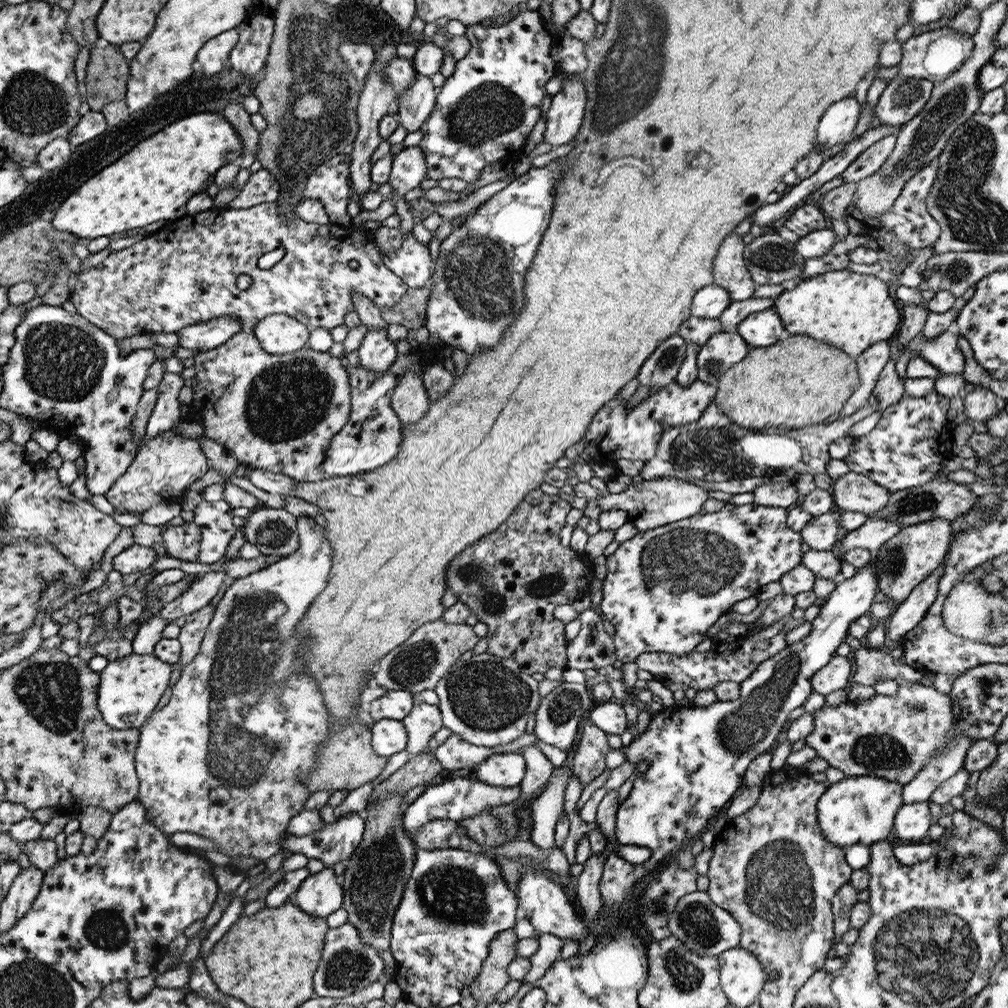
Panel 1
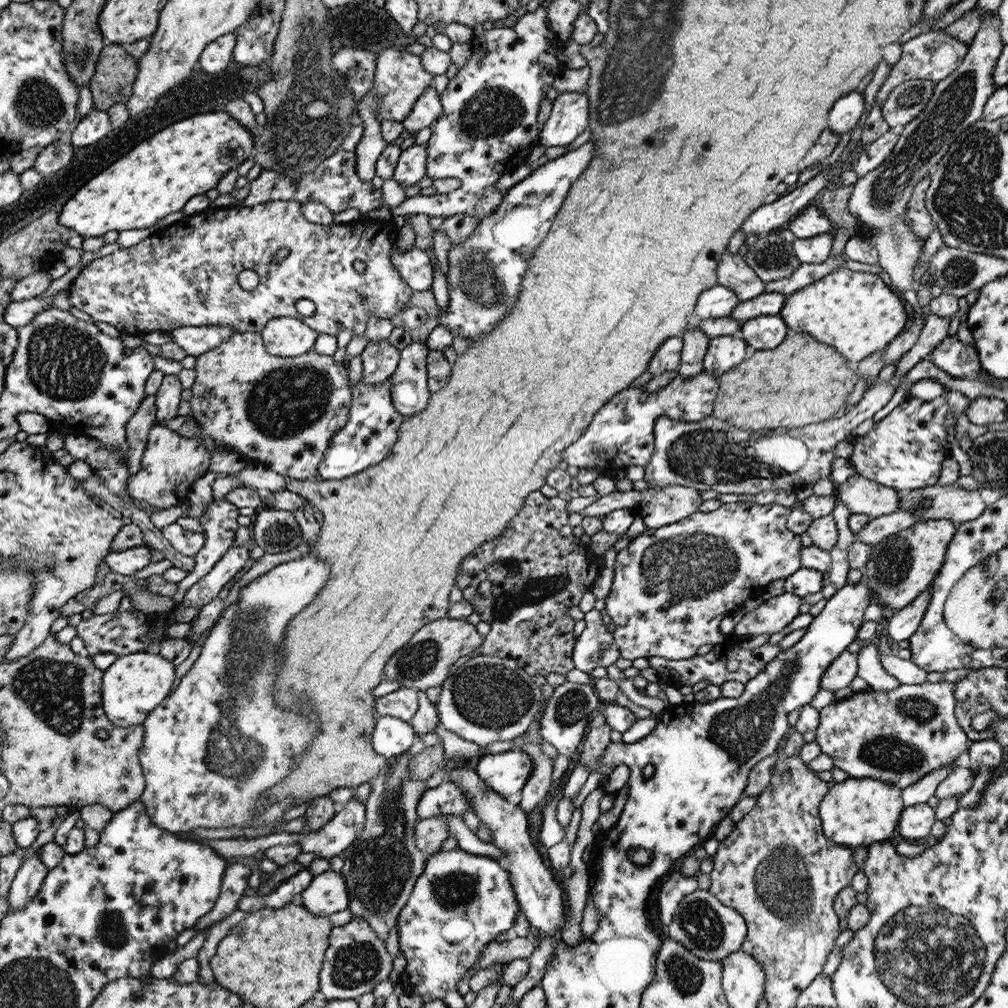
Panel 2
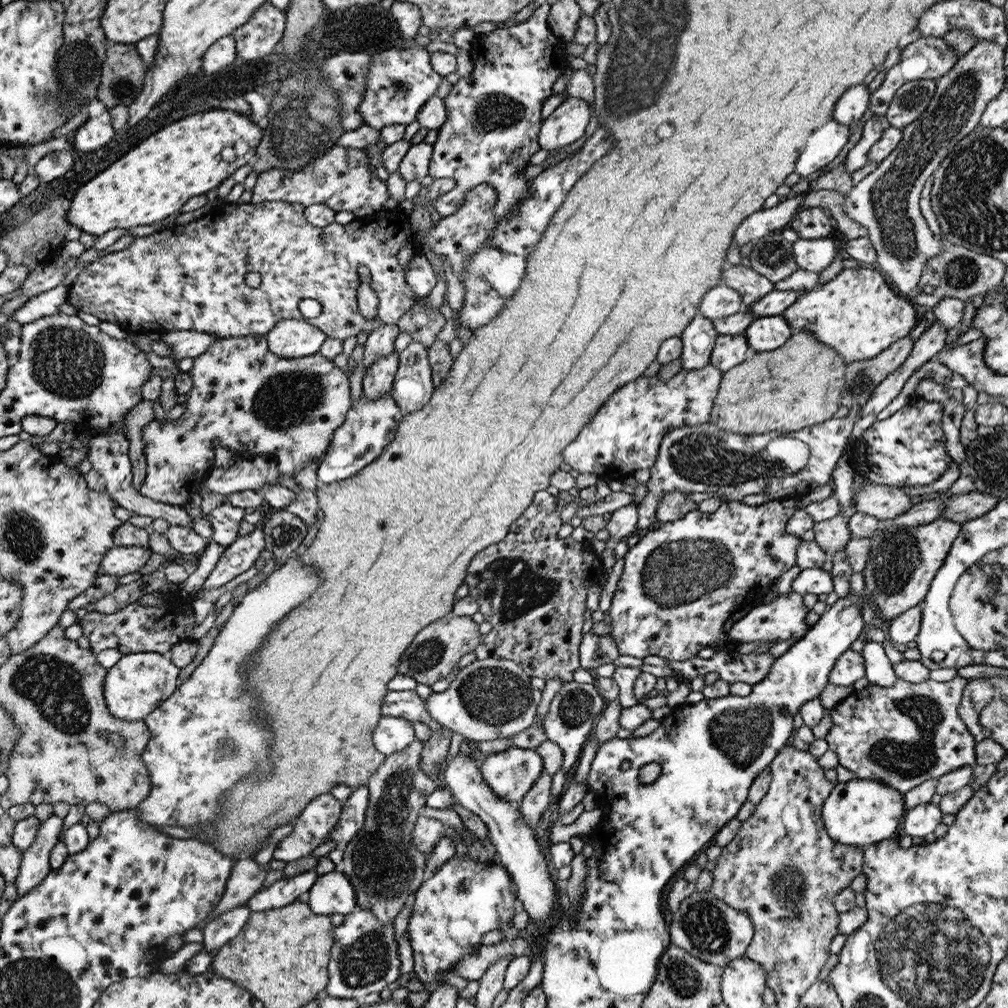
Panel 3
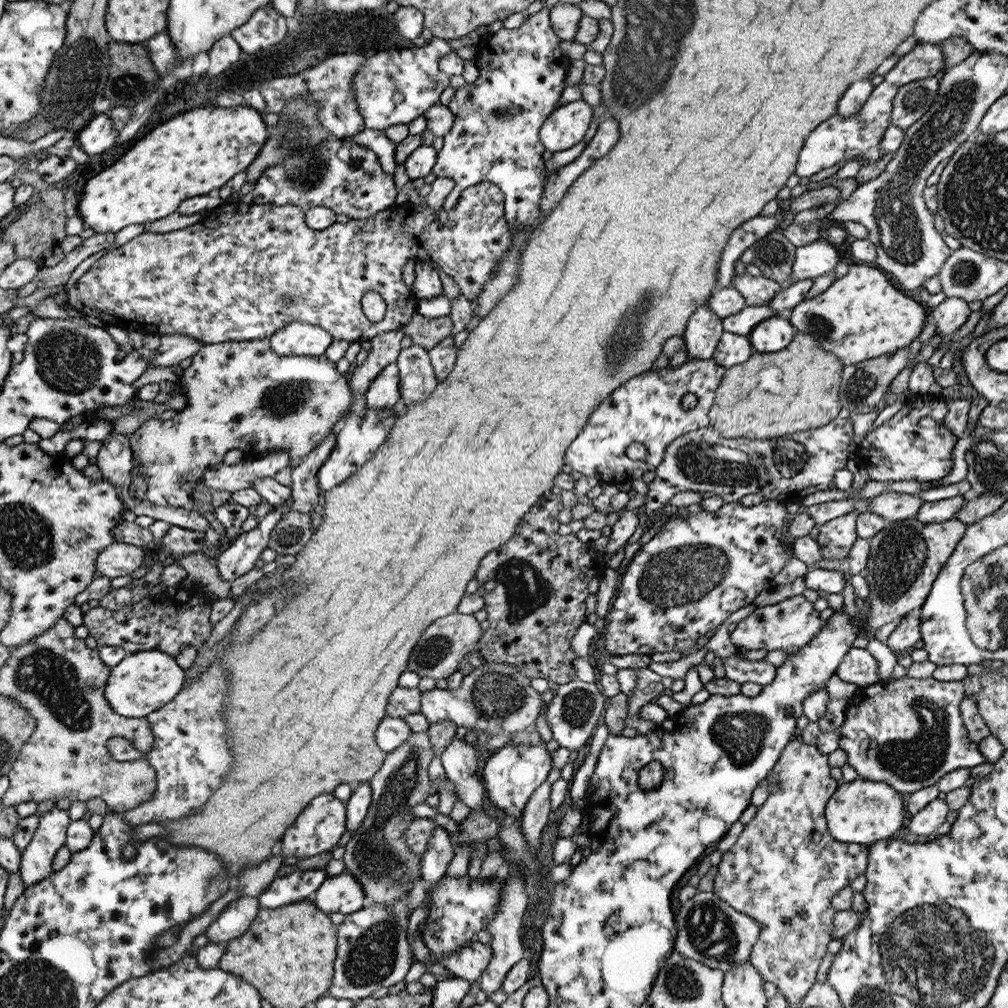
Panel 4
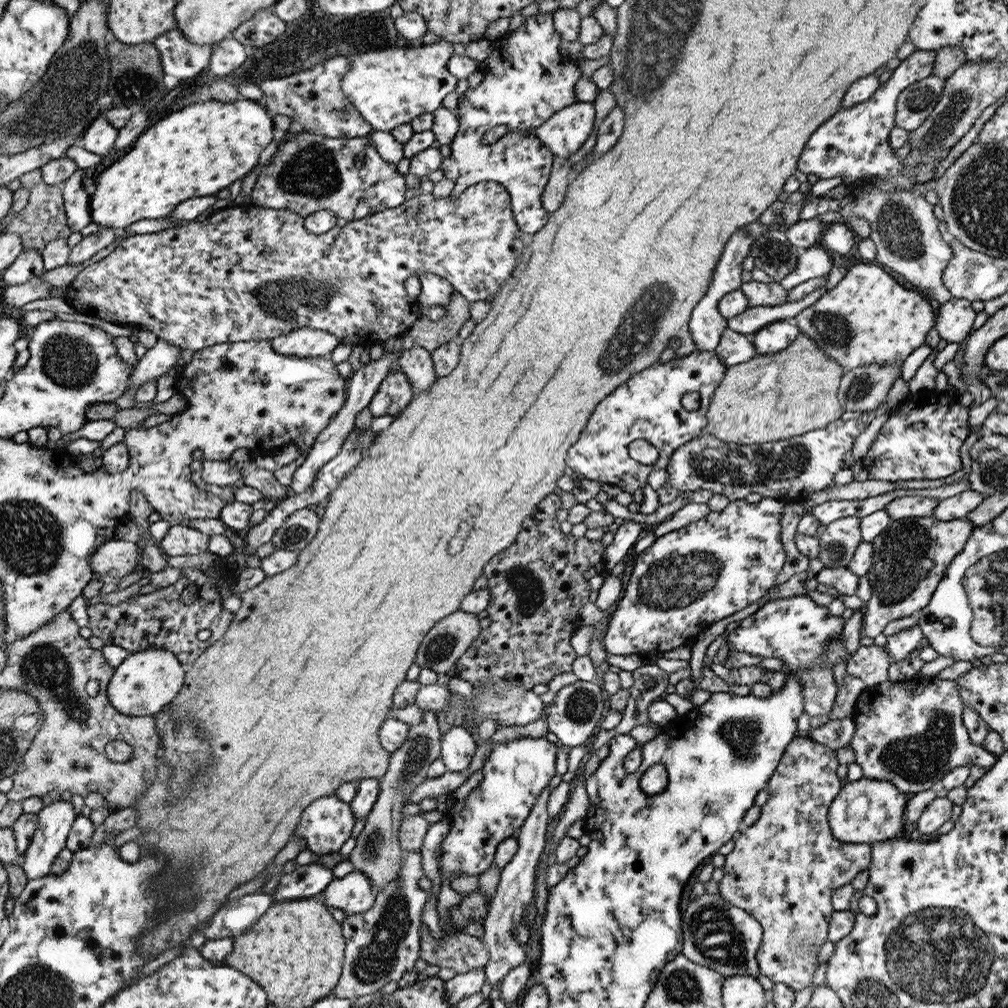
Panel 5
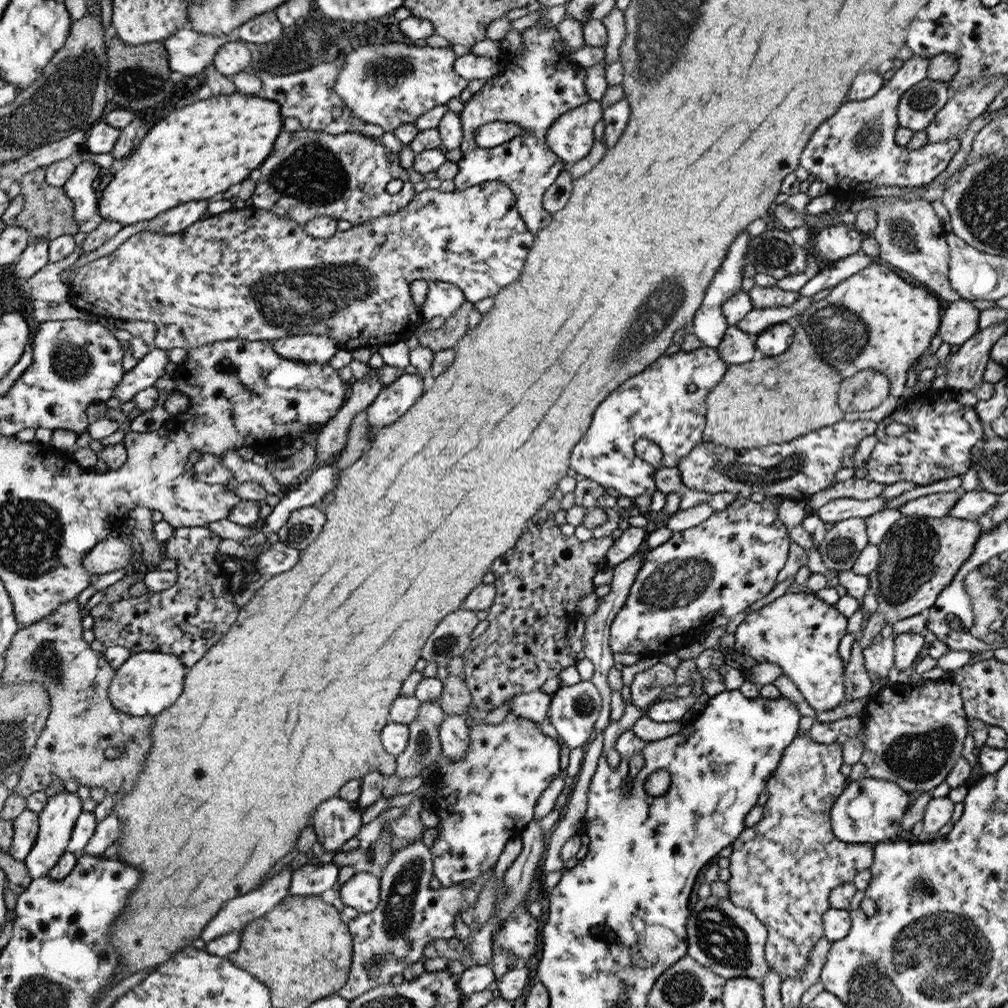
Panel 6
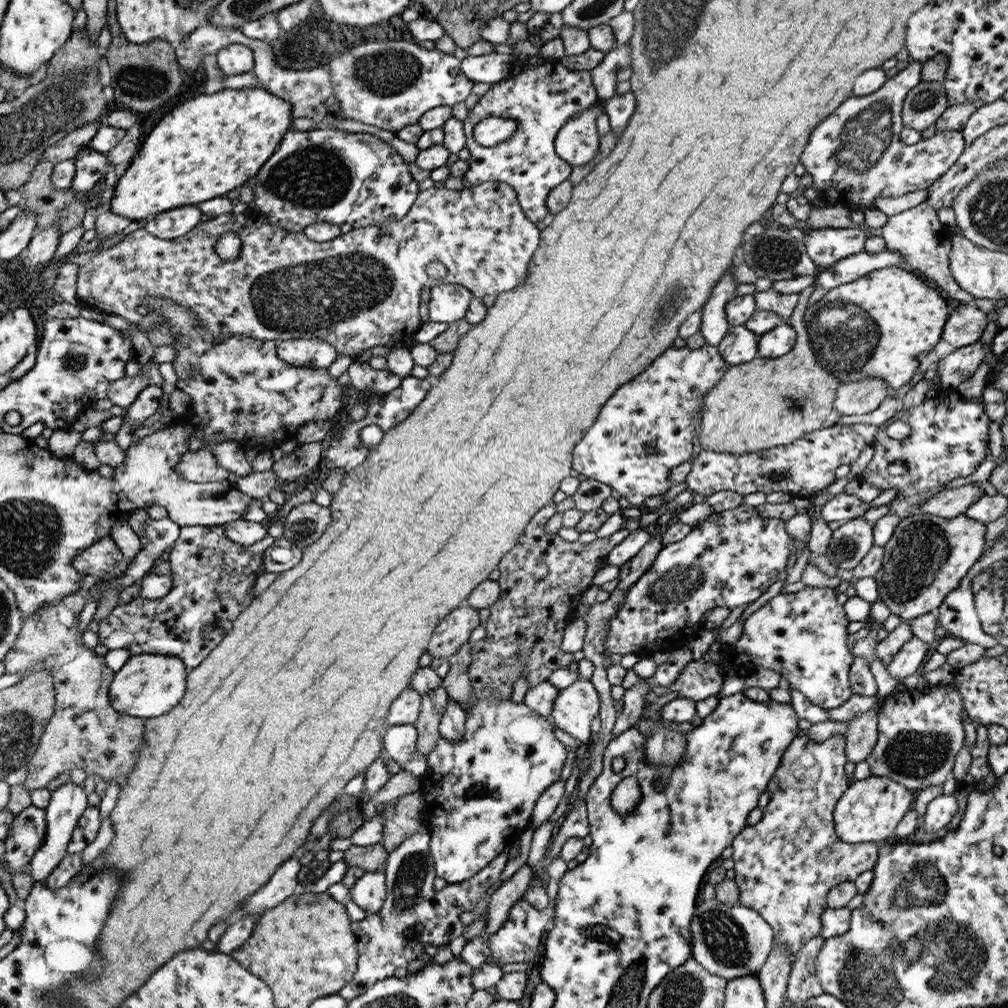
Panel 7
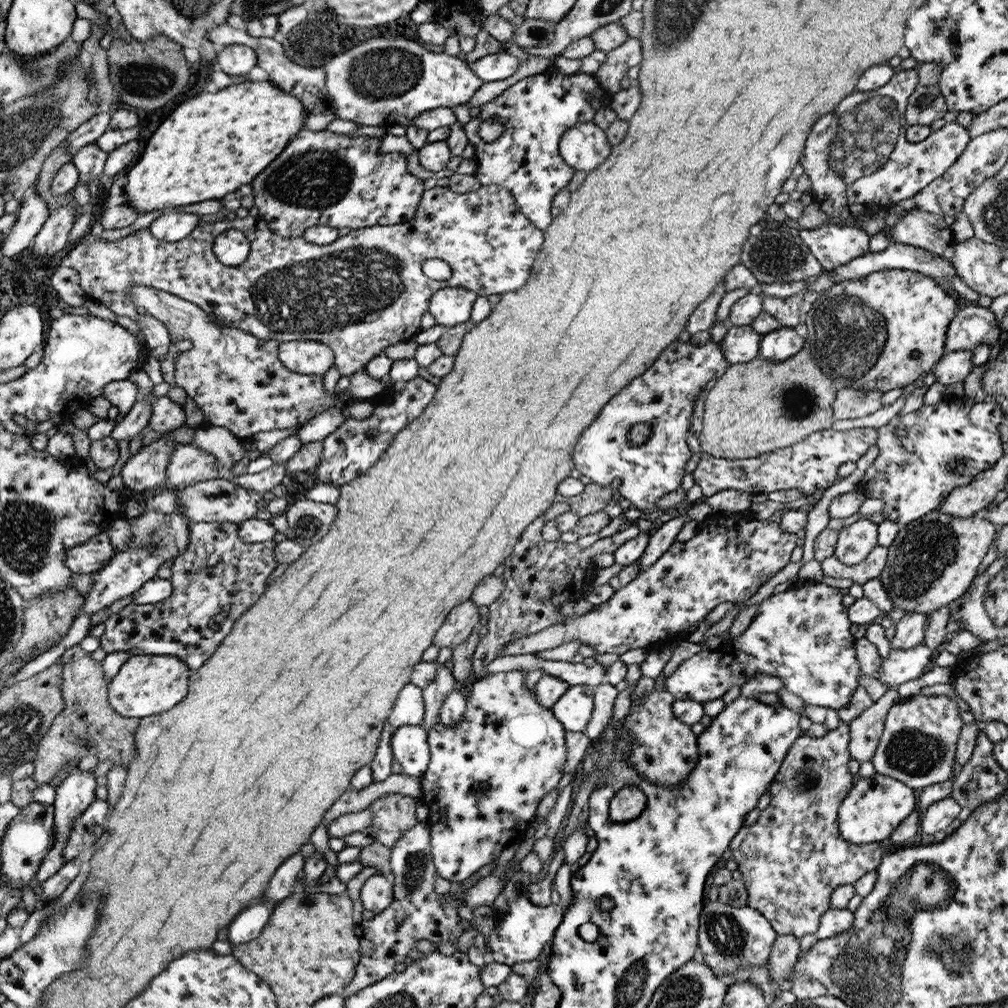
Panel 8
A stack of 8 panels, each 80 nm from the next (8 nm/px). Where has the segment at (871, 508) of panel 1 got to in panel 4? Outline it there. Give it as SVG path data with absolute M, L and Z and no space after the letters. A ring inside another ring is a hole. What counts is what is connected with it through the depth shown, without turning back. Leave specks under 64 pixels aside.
M886 492L876 498L870 498L870 513L882 519L897 521L918 516L918 510L924 504L923 500L915 495Z

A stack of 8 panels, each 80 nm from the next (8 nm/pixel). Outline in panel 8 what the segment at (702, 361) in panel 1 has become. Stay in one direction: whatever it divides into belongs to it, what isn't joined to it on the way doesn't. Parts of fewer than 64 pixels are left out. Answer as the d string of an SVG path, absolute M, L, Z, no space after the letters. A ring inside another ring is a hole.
M729 325L725 337L719 342L724 358L731 364L742 364L760 356L761 338L751 325Z

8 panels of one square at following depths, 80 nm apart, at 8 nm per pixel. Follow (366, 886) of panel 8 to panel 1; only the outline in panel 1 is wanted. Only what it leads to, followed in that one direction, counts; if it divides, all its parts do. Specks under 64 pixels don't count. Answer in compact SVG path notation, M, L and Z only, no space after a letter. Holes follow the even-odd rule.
M325 867L318 873L308 875L299 884L292 899L310 916L326 919L342 907L343 886L340 880L333 868Z

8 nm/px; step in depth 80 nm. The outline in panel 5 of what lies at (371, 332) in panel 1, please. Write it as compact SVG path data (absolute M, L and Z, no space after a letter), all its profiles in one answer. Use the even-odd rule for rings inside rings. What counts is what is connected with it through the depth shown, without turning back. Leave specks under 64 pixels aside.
M390 371L371 398L368 410L374 418L384 414L398 416L416 396L412 385L403 371Z

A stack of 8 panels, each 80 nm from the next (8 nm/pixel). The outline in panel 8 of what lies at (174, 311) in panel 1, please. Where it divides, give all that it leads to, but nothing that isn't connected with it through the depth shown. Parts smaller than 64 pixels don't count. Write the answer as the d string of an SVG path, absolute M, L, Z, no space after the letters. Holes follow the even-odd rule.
M480 185L477 191L460 194L450 190L448 187L435 186L432 189L426 190L418 212L412 219L406 220L405 223L378 225L366 228L358 228L351 230L345 236L339 236L332 244L329 245L315 245L310 244L303 236L299 237L283 237L273 231L267 222L260 216L252 217L252 213L244 218L236 217L234 220L225 217L222 220L213 223L200 223L192 234L186 236L185 239L176 242L166 242L165 240L158 240L153 235L149 228L139 229L132 234L118 239L116 241L106 241L100 235L90 235L87 233L83 236L82 242L75 245L67 256L68 266L74 268L79 274L79 283L82 291L85 293L86 299L99 302L107 306L112 312L117 315L128 316L137 323L139 322L139 314L136 312L136 303L132 300L132 289L135 284L142 284L158 289L158 291L173 293L175 296L181 297L183 300L190 301L197 304L200 308L205 309L210 316L216 316L217 320L222 324L233 325L234 328L240 328L244 332L253 333L254 336L261 337L266 340L279 340L280 342L297 341L297 340L313 340L327 344L336 353L336 365L341 372L341 376L350 376L353 372L360 371L365 367L372 358L385 354L386 349L401 343L414 340L415 336L420 332L420 318L424 312L428 311L428 300L442 288L464 288L476 293L478 296L490 296L490 294L513 293L516 290L524 287L528 277L531 275L531 270L542 246L544 237L543 231L536 228L534 224L521 213L516 199L510 191L498 185ZM236 228L246 234L246 238L250 242L250 252L246 260L237 266L227 266L216 258L212 252L214 239L218 234L224 230ZM430 258L441 258L447 262L451 268L452 276L447 280L433 280L426 278L426 274L422 274L422 264Z

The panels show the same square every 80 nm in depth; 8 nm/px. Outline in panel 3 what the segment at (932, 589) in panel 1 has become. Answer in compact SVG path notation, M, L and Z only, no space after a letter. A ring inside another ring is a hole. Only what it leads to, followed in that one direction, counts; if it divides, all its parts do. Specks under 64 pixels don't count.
M923 603L913 606L893 618L885 626L890 643L899 649L914 645L919 636Z

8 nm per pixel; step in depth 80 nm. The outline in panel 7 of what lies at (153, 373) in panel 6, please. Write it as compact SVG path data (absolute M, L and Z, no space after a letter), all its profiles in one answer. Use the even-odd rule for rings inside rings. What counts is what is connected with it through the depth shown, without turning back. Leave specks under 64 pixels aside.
M149 364L141 365L141 374L134 376L124 376L112 383L107 390L109 398L116 406L128 408L138 393L146 386L150 385Z

